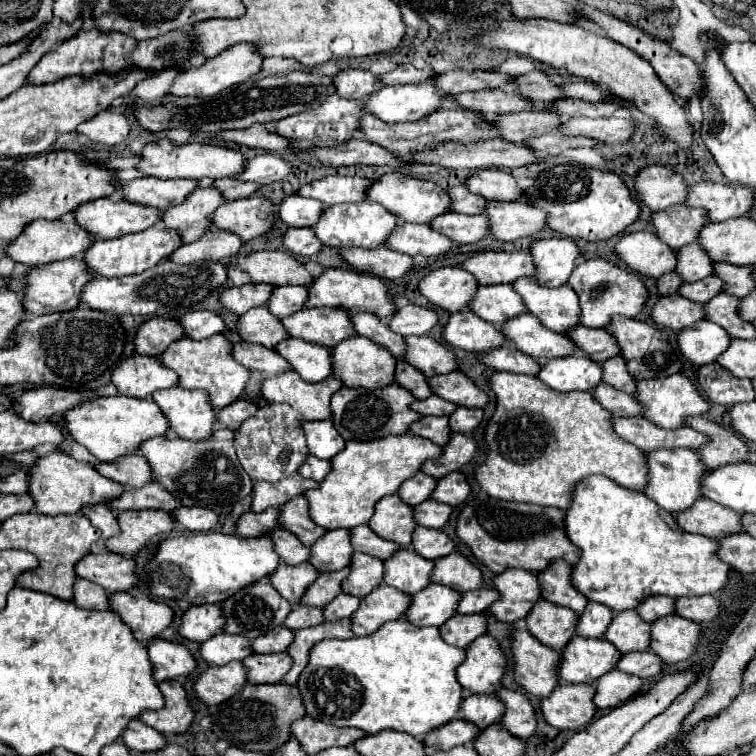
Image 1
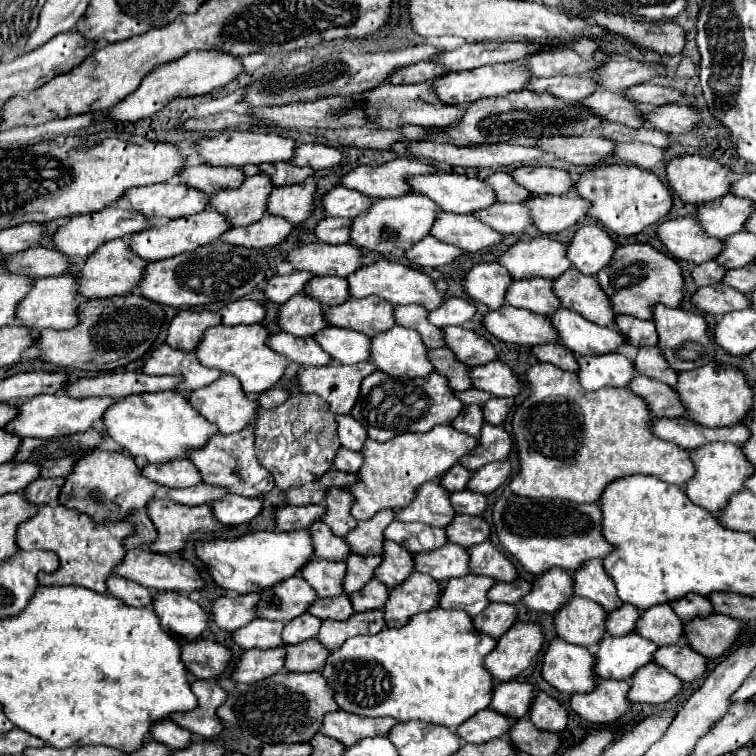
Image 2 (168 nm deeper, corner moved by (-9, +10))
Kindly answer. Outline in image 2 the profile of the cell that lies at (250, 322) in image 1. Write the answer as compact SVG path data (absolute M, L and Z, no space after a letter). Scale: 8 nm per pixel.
M296 295L280 305L276 323L284 333L294 335L302 331L296 337L312 337L314 333L310 331L318 333L320 329L326 327L326 321L322 319L322 309L324 307L318 301L312 301L310 297L304 297L304 295Z

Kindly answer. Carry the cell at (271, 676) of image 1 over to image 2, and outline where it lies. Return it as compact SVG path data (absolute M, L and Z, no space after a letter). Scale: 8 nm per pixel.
M308 639L298 645L284 645L284 649L284 671L320 671L324 657L330 653L316 639Z

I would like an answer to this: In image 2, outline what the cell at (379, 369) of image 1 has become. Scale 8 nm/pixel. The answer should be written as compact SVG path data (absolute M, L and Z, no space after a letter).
M400 325L370 339L370 361L376 363L378 371L392 377L426 377L432 373L426 353L420 335Z

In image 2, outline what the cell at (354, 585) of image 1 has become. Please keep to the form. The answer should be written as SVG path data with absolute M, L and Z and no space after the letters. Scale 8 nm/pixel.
M384 541L382 547L382 563L374 569L374 579L382 581L388 589L402 583L412 573L412 553L408 553L404 547Z

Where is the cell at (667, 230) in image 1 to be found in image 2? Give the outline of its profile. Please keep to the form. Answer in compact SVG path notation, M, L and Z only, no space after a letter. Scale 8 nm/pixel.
M730 193L726 197L708 201L704 205L700 203L696 205L696 211L694 211L698 225L704 229L704 233L718 239L744 231L744 221L748 219L750 213L752 213L750 201Z

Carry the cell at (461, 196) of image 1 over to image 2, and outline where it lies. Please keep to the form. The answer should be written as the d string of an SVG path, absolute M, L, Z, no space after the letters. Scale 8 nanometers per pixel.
M504 171L492 173L484 181L494 189L496 201L502 201L502 203L522 203L528 197L532 197L532 193L528 193L524 187L516 185L512 181L512 177L508 177L508 173L504 173Z

